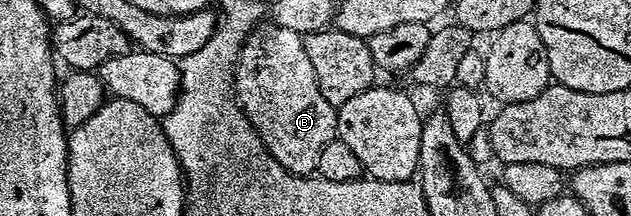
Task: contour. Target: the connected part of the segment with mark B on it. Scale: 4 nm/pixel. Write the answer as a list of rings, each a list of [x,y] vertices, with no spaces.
[[[271,20],[261,21],[253,28],[236,61],[234,97],[269,156],[291,174],[316,174],[322,148],[337,138],[337,107],[330,105],[326,96],[322,96],[322,88],[318,88],[301,34],[279,27]]]

